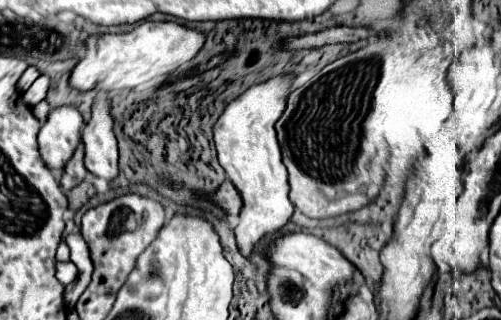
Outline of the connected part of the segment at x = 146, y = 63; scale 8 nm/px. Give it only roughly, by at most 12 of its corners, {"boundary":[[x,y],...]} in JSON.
{"boundary":[[175,21],[93,35],[71,87],[133,89],[183,69],[203,33]]}

